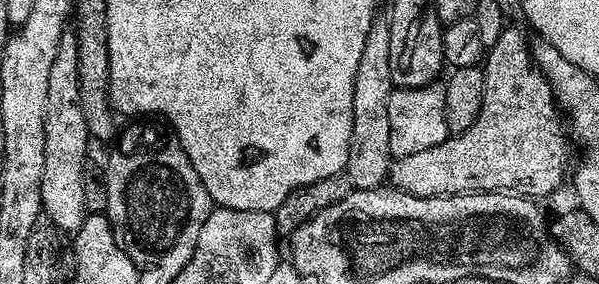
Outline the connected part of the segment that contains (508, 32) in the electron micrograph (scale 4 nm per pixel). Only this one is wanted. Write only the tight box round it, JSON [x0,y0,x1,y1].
[388,26,571,197]

